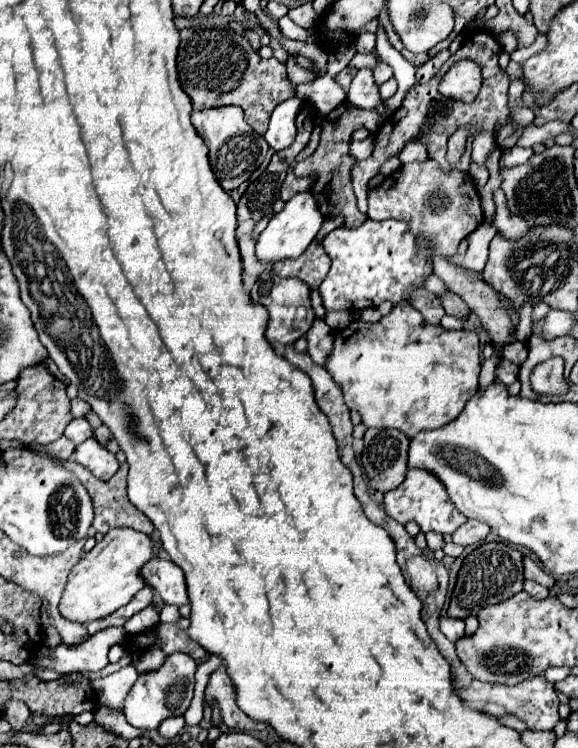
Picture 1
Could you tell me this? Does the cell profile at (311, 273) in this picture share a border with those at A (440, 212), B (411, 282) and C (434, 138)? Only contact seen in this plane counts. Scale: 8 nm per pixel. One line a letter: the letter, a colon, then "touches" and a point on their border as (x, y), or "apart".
A: apart
B: touches (330, 264)
C: apart

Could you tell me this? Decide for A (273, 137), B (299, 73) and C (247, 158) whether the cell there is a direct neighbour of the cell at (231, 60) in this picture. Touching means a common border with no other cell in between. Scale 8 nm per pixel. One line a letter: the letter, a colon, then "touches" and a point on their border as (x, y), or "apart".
A: touches (273, 110)
B: touches (287, 75)
C: touches (236, 106)

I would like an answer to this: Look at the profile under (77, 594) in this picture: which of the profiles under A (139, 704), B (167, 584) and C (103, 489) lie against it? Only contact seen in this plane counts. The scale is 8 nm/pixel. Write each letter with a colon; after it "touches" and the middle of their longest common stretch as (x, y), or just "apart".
A: apart
B: touches (141, 568)
C: touches (129, 528)

